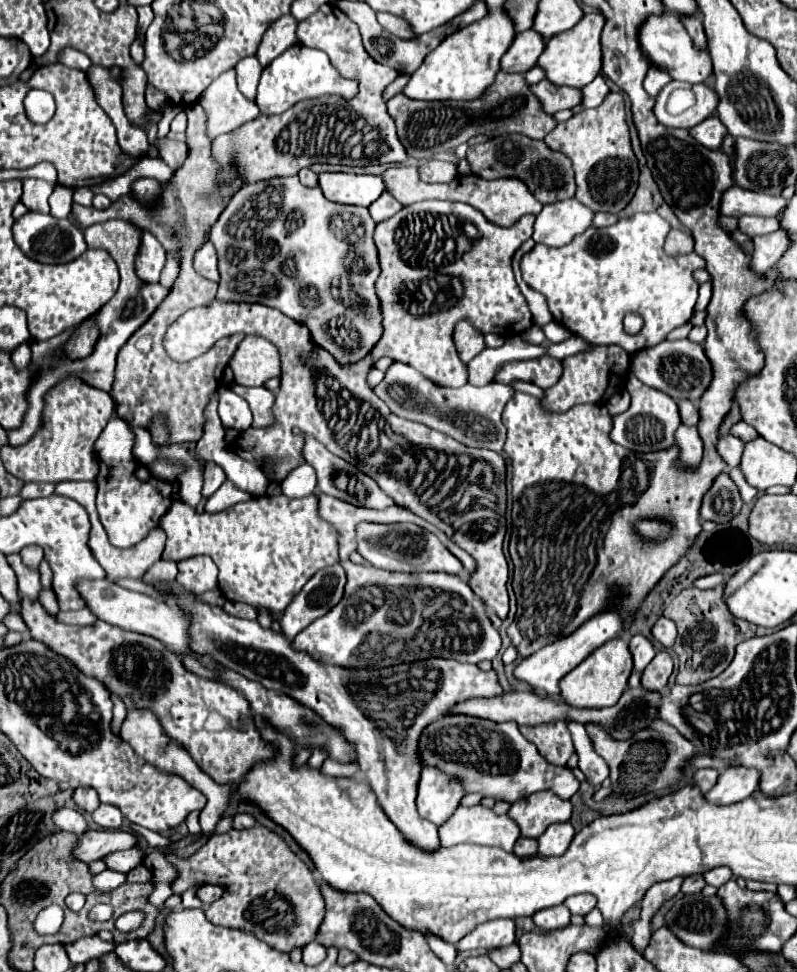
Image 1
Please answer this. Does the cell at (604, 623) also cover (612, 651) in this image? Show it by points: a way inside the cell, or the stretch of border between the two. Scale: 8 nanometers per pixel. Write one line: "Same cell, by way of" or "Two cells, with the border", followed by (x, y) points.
Two cells, with the border (560, 697), (560, 681), (572, 669), (575, 669), (598, 647), (622, 636)

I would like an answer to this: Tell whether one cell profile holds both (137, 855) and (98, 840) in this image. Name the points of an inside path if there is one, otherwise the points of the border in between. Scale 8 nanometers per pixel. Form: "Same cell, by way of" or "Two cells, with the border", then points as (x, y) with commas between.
Two cells, with the border (102, 860), (104, 857), (110, 856), (112, 853), (118, 851), (125, 851), (136, 847)

